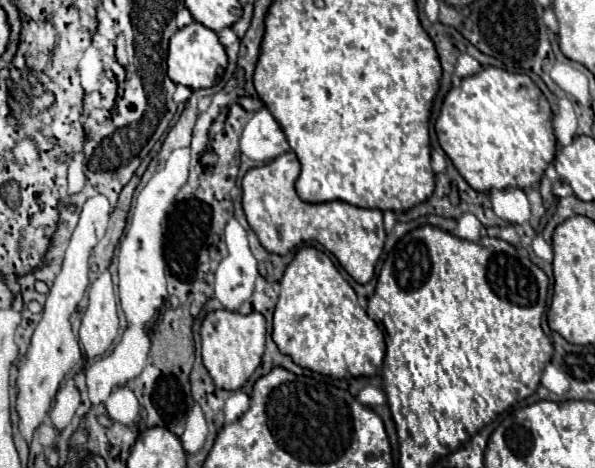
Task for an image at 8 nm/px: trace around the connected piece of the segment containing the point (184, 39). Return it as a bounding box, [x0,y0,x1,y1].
[168,22,228,90]

